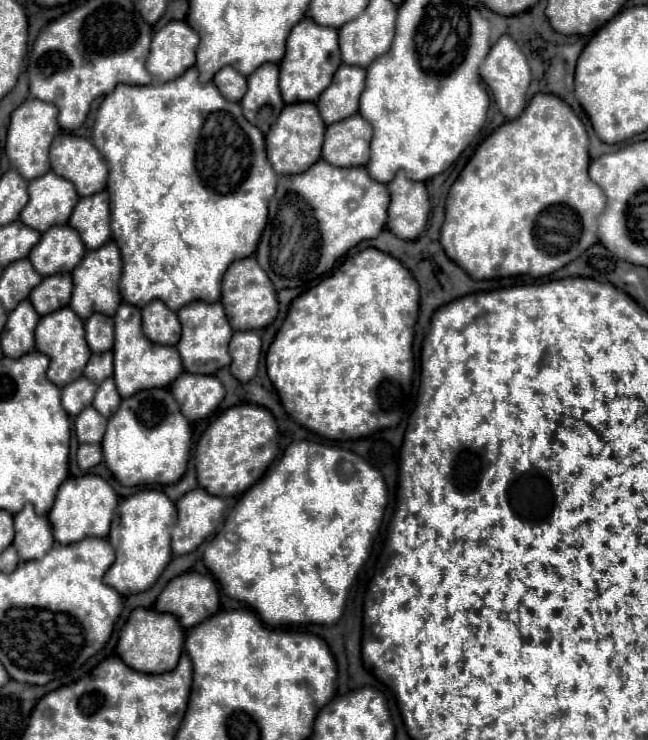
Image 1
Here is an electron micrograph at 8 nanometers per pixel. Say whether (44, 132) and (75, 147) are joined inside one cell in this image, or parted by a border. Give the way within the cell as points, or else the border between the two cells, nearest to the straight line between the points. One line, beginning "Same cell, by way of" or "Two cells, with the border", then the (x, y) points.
Two cells, with the border (50, 169), (49, 150), (52, 141), (55, 139), (55, 136), (58, 135), (58, 133), (60, 133), (60, 131)

